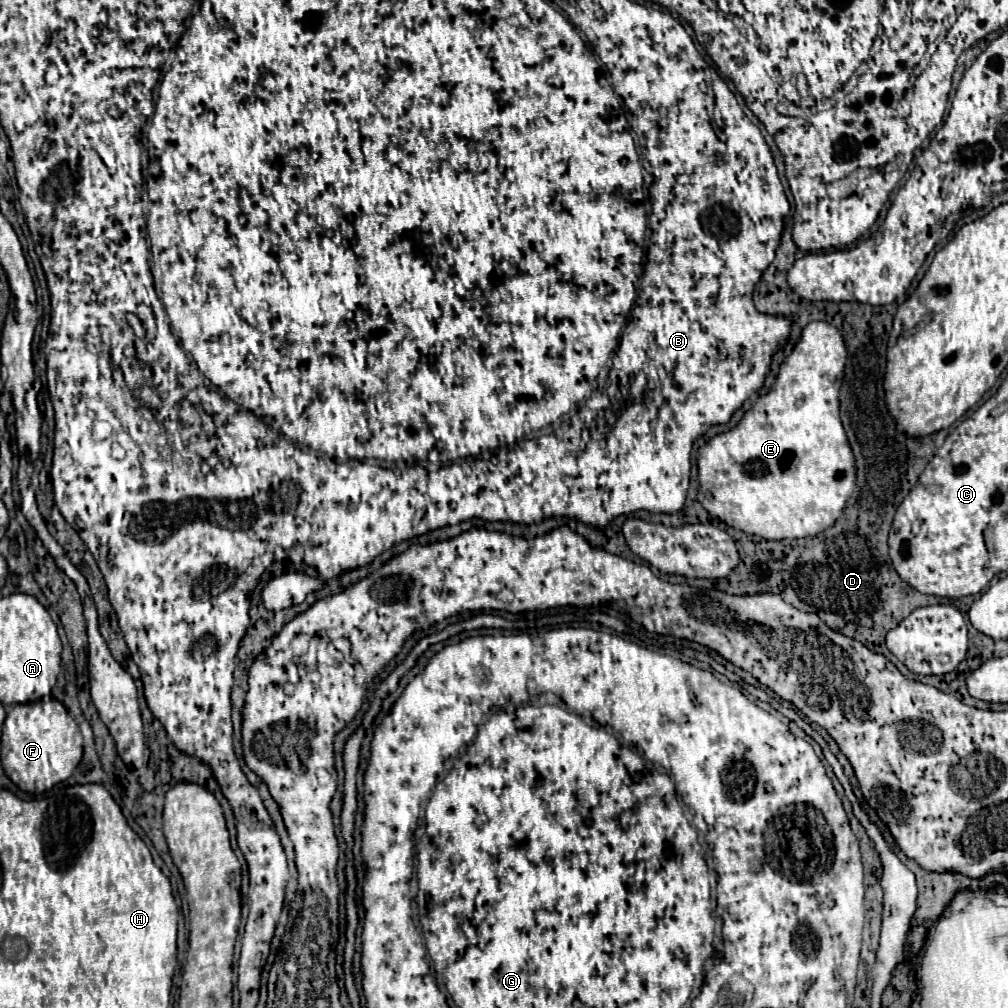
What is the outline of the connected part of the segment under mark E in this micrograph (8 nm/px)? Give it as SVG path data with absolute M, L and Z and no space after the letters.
M810 322L804 330L800 340L796 342L794 350L784 358L784 362L780 364L780 372L776 382L772 384L772 388L758 396L758 400L752 404L752 408L740 418L740 422L728 430L728 432L720 432L714 438L710 438L702 448L698 448L696 452L696 462L698 462L698 502L710 512L712 518L722 520L724 524L742 530L746 534L756 534L760 538L766 540L784 540L784 538L806 538L806 536L816 536L816 532L822 532L824 528L832 526L836 522L836 518L840 516L840 512L844 510L852 488L856 484L856 468L854 468L854 456L852 456L852 448L848 444L848 438L844 434L844 428L840 424L840 406L838 406L838 392L840 392L840 376L844 376L844 360L846 360L846 348L844 348L844 340L840 336L840 332L830 326L828 322Z

